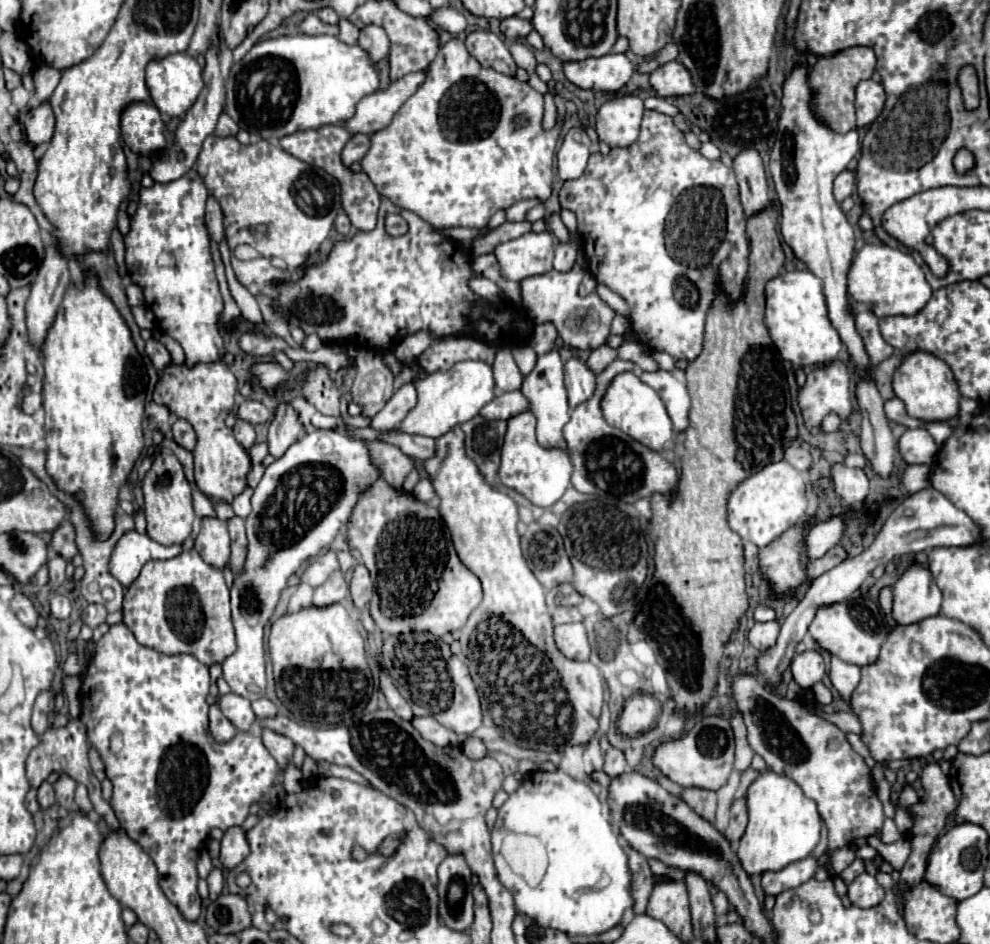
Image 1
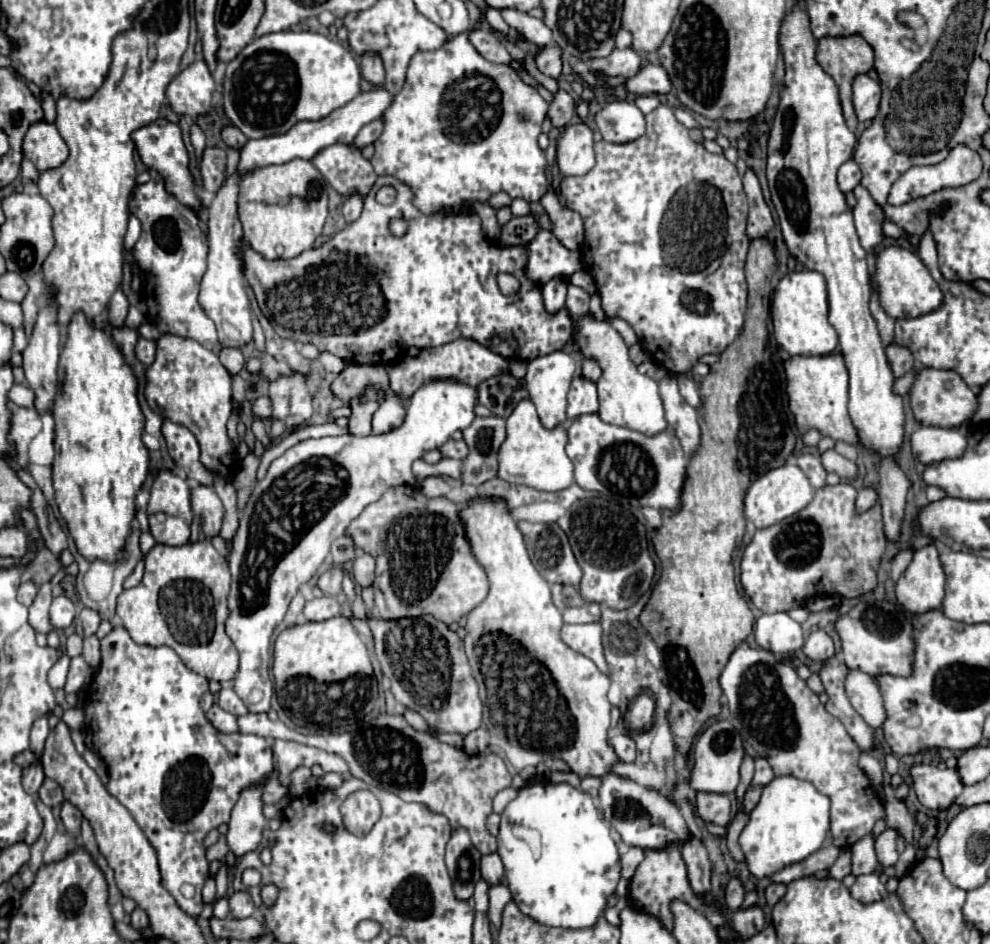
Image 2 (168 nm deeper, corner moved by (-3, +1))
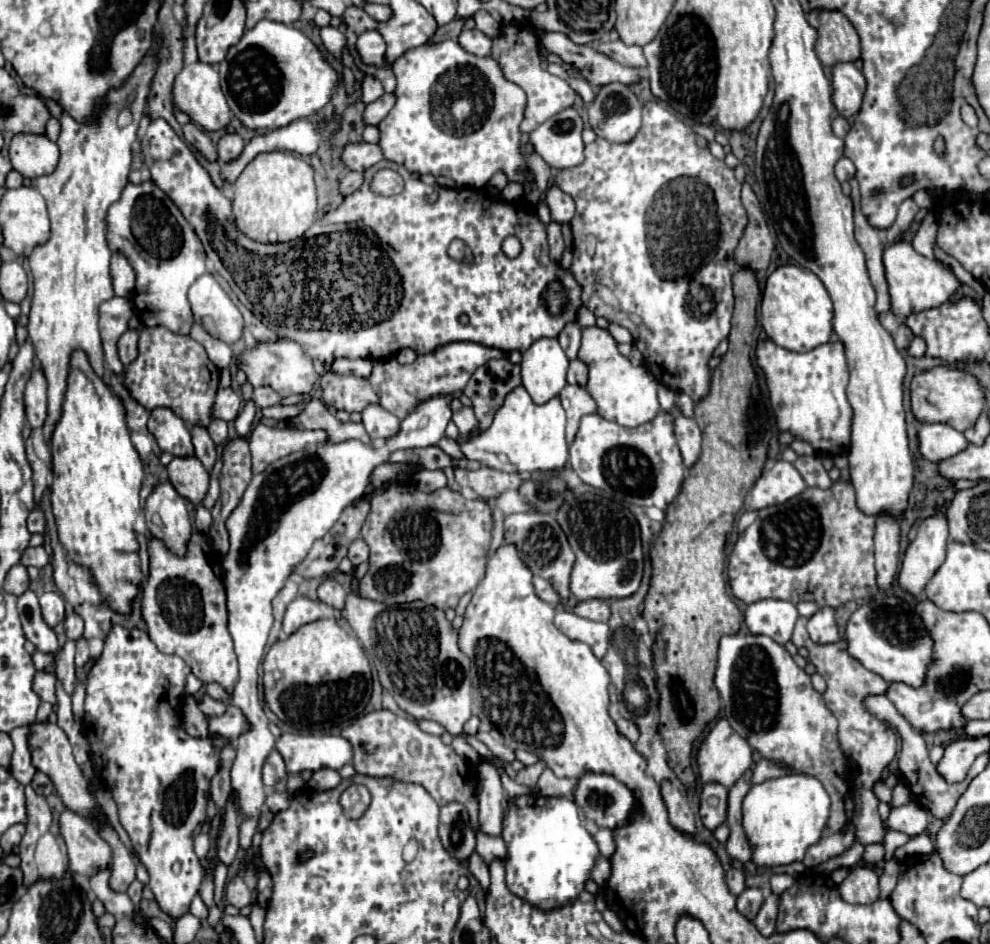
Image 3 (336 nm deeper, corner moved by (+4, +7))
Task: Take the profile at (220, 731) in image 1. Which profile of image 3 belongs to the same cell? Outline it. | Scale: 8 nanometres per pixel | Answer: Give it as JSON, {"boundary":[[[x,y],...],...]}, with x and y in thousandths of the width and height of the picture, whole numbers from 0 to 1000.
{"boundary":[[[206,736],[204,743],[202,743],[202,751],[206,753],[208,760],[222,760],[222,757],[226,757],[228,747],[218,743],[218,740],[214,740],[214,738],[210,738],[210,736]]]}

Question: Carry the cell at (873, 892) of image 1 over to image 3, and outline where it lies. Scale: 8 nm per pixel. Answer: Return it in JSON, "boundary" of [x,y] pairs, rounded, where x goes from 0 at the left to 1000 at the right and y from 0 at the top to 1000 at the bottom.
{"boundary":[[[867,916],[846,938],[848,948],[857,957],[881,957],[887,952],[887,927],[873,916]]]}

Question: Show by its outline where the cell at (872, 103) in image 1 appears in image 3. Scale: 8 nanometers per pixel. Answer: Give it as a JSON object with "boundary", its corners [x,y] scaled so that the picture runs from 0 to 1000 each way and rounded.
{"boundary":[[[844,67],[840,73],[840,103],[846,120],[855,126],[863,124],[871,113],[875,84],[863,67]]]}

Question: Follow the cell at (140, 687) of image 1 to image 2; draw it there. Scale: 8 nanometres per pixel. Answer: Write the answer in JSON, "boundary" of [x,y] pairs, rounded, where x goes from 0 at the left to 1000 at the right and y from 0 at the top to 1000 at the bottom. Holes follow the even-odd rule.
{"boundary":[[[116,664],[102,677],[102,711],[92,726],[90,745],[86,749],[86,764],[94,781],[94,791],[108,810],[108,838],[128,855],[142,880],[146,880],[146,887],[159,904],[163,938],[193,971],[199,971],[205,963],[203,942],[211,929],[211,912],[205,897],[207,885],[231,870],[231,861],[243,836],[258,827],[268,827],[278,813],[270,783],[243,776],[239,776],[239,781],[227,781],[209,764],[201,747],[207,732],[209,719],[189,709],[175,688],[140,683],[126,664]],[[187,935],[197,940],[195,950],[183,946]]]}

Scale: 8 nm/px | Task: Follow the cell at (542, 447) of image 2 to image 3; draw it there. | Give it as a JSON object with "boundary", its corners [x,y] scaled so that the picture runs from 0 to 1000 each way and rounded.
{"boundary":[[[523,410],[513,418],[509,429],[499,442],[499,448],[473,465],[463,465],[471,486],[485,488],[507,501],[539,501],[539,499],[568,499],[574,493],[574,469],[570,463],[572,440],[562,423],[549,429],[539,429],[533,414]]]}

